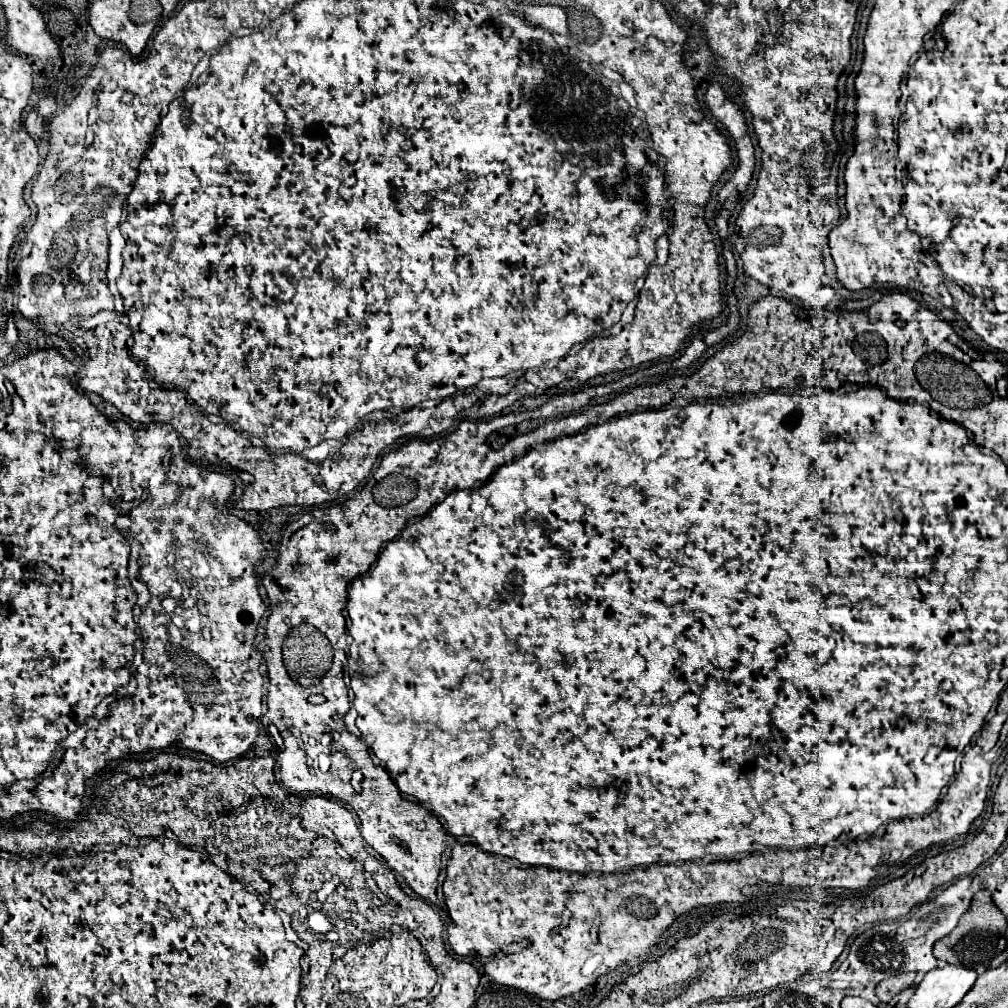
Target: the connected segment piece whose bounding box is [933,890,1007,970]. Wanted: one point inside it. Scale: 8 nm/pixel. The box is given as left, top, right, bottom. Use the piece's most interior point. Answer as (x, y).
(980, 935)

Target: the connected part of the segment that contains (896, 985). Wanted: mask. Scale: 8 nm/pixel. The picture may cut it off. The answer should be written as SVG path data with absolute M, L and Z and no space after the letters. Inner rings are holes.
M897 974L897 976L891 976L891 978L883 980L883 982L877 986L877 996L879 996L879 1000L881 1000L881 1002L891 1002L901 990L915 986L915 976L917 976L917 974Z

